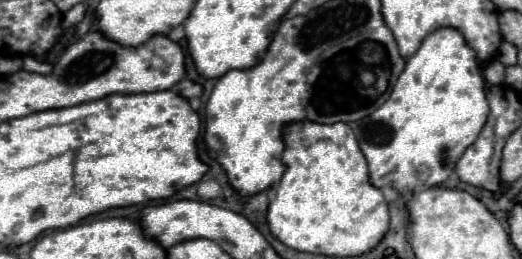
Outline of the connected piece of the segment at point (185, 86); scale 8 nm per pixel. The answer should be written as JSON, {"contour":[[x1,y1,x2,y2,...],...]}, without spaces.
{"contour":[[184,78,180,84,178,84,178,90,180,90,180,94,184,96,184,98,196,98,196,96,200,96,202,94,202,86,200,84,196,84,196,82,192,82,190,78]]}

